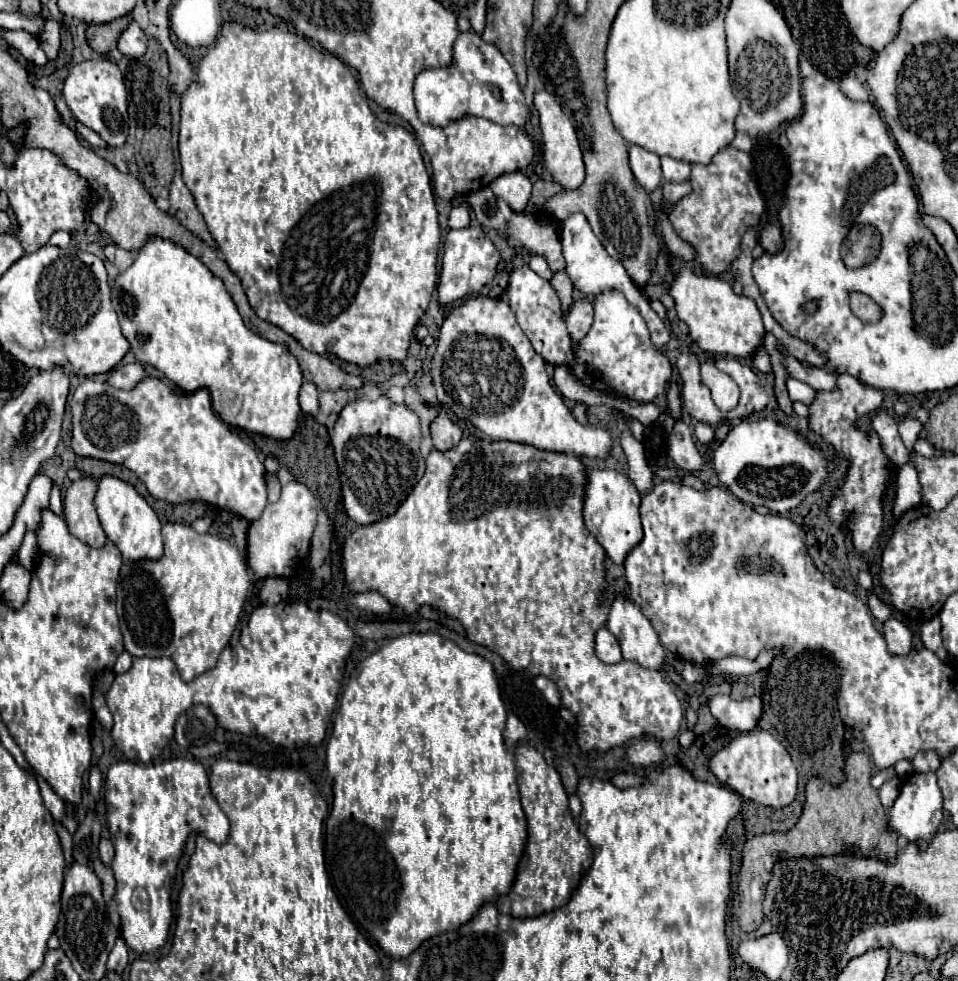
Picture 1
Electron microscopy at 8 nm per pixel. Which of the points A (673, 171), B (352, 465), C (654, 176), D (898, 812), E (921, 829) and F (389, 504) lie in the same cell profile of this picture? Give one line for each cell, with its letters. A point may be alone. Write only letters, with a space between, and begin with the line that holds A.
A
B F
C
D E

